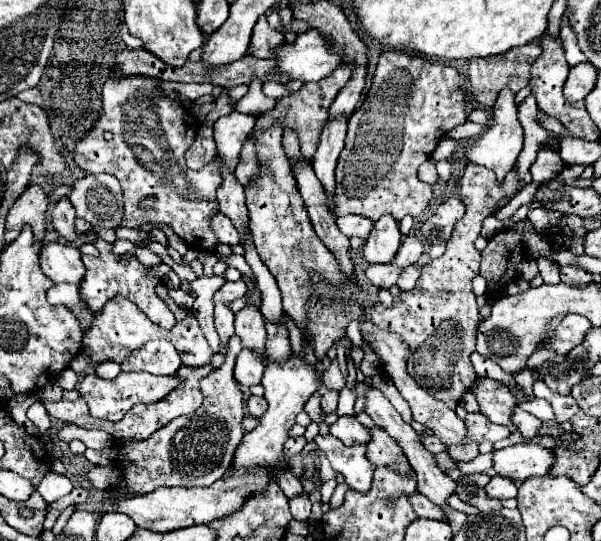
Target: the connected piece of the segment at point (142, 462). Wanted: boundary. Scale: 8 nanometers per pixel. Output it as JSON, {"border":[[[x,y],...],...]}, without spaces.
{"border":[[[233,336],[227,346],[229,348],[223,366],[213,370],[207,378],[199,382],[203,392],[201,408],[197,408],[191,416],[179,416],[171,420],[155,434],[151,434],[147,440],[117,444],[117,454],[121,460],[117,462],[117,466],[121,468],[121,480],[115,492],[117,496],[111,498],[119,498],[127,494],[149,494],[161,486],[169,486],[169,488],[207,486],[225,476],[225,472],[233,464],[235,450],[245,434],[245,428],[241,424],[245,416],[243,394],[233,378],[235,356],[241,350],[239,338]]]}

